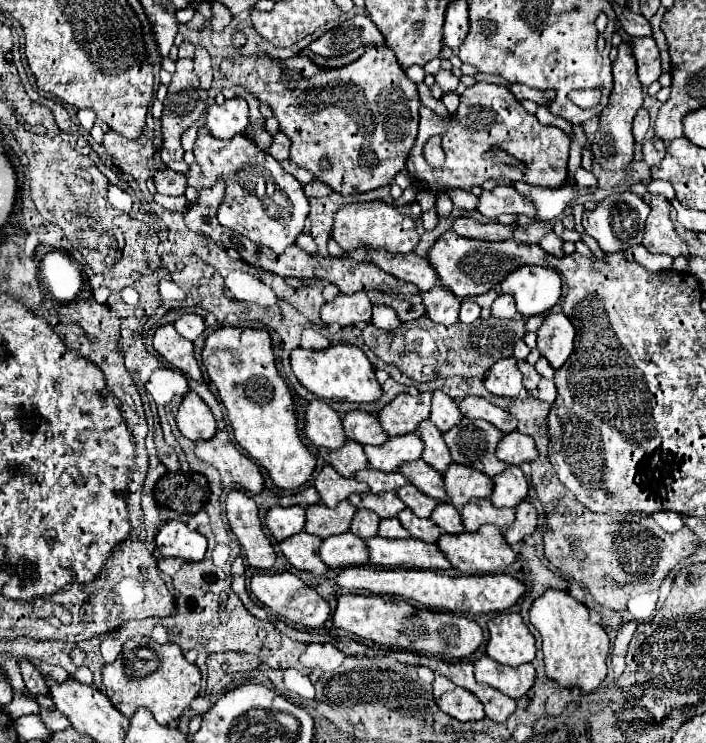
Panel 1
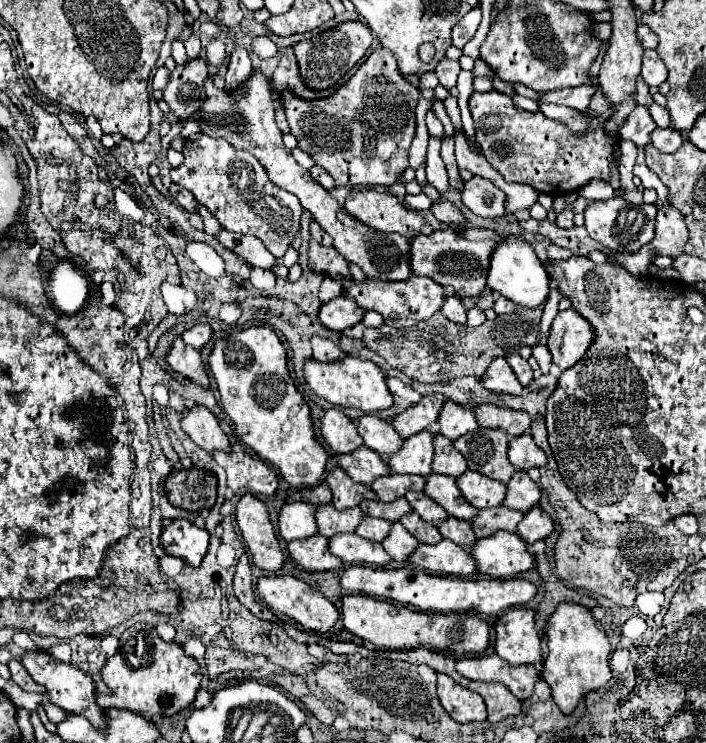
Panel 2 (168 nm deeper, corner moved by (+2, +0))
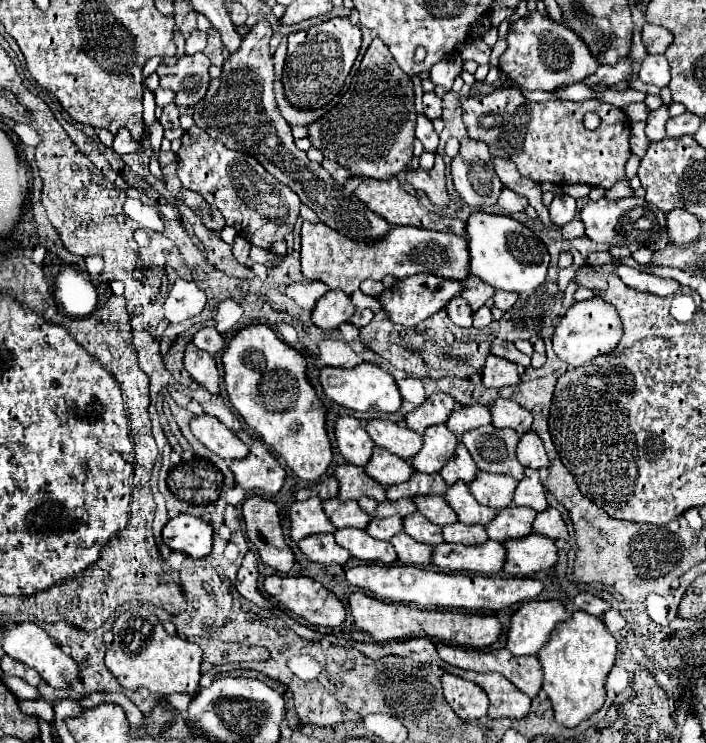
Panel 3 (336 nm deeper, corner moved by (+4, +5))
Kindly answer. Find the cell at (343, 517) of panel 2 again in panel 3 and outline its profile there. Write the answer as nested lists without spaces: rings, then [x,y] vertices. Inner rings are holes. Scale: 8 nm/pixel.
[[[331,498],[323,502],[323,510],[335,528],[365,528],[371,520],[371,516],[365,514],[355,500],[341,502],[339,498]]]

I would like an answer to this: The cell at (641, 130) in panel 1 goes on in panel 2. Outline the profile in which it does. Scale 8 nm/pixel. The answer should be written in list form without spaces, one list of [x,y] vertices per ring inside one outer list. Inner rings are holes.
[[[637,105],[629,117],[621,123],[621,139],[629,139],[633,141],[637,147],[645,147],[647,143],[651,143],[651,133],[655,129],[655,121],[653,117],[649,115],[649,111],[641,105]]]

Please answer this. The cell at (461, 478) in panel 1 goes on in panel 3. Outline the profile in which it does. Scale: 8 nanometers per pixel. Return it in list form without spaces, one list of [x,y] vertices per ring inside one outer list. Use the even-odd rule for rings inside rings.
[[[477,472],[477,478],[469,484],[469,490],[479,504],[489,506],[493,510],[501,510],[511,504],[515,486],[517,486],[515,478],[503,474]]]

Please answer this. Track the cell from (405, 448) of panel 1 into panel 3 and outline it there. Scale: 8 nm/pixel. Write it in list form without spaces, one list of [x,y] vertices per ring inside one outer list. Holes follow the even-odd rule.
[[[445,424],[429,426],[429,430],[425,430],[423,434],[421,450],[413,458],[409,458],[409,462],[417,472],[435,474],[445,462],[449,462],[457,442],[457,436],[453,436]]]

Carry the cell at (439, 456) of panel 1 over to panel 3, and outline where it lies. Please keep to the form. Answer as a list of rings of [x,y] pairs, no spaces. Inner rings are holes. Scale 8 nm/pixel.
[[[459,442],[457,444],[457,454],[453,454],[451,462],[447,462],[441,470],[439,470],[441,478],[445,478],[447,484],[453,484],[457,480],[463,480],[463,482],[471,482],[477,474],[477,466],[473,462],[473,458],[469,456],[467,448]]]

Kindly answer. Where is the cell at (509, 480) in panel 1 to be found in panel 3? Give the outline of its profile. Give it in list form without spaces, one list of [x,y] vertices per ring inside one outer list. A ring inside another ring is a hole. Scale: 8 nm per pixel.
[[[525,468],[523,480],[519,480],[515,494],[513,494],[515,506],[529,506],[537,512],[543,512],[547,508],[545,500],[545,488],[539,482],[539,472],[533,468]]]

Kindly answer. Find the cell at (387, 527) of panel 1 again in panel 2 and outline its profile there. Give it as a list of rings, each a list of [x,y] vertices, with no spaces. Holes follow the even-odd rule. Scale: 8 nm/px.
[[[393,523],[393,529],[391,529],[391,535],[383,541],[383,547],[385,551],[395,559],[395,561],[407,561],[413,551],[417,549],[417,539],[409,535],[409,531],[405,531],[405,527],[401,523]]]

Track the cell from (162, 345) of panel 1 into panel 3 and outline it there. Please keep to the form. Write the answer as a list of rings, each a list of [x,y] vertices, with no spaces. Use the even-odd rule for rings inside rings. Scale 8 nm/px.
[[[187,342],[183,364],[197,384],[207,388],[211,394],[219,394],[219,372],[215,360],[207,352],[199,350],[193,342]]]

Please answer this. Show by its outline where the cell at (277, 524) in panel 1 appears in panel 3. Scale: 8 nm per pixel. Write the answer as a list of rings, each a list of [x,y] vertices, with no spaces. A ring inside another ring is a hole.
[[[309,498],[305,502],[293,502],[289,508],[289,520],[291,520],[291,538],[295,542],[311,534],[335,532],[335,526],[325,516],[319,498]]]

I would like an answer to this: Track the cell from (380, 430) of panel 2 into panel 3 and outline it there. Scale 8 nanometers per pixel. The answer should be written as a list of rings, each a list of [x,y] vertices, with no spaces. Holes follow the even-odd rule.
[[[373,418],[365,424],[367,434],[373,438],[373,442],[391,454],[397,454],[399,458],[411,458],[417,454],[417,450],[423,444],[423,436],[415,434],[413,430],[399,426],[395,422],[383,420],[383,418]]]

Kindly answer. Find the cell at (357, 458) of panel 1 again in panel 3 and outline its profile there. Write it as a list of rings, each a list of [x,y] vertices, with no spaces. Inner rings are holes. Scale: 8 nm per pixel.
[[[375,446],[373,454],[369,458],[369,462],[363,466],[365,474],[369,474],[375,482],[383,484],[383,486],[391,486],[391,484],[401,484],[407,482],[409,476],[415,472],[407,460],[397,458],[395,454]]]

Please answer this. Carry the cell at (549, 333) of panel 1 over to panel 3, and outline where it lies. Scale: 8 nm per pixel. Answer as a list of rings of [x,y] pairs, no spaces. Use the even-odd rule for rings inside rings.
[[[591,298],[583,302],[575,302],[567,312],[561,316],[561,322],[555,326],[553,334],[553,352],[569,364],[569,368],[577,368],[589,360],[593,360],[597,354],[611,352],[617,342],[621,340],[623,328],[617,310],[607,304],[603,298]]]

